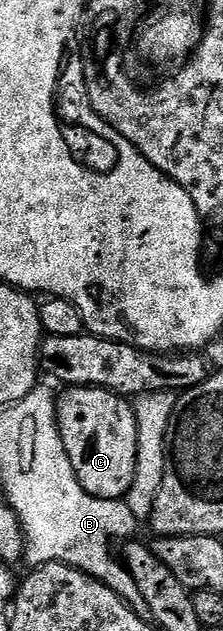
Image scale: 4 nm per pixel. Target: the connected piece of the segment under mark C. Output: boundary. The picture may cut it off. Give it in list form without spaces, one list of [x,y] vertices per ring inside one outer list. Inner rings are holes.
[[[69,387],[64,392],[57,397],[57,426],[79,483],[99,499],[122,500],[132,486],[136,471],[136,415],[133,414],[132,404],[106,389]]]

